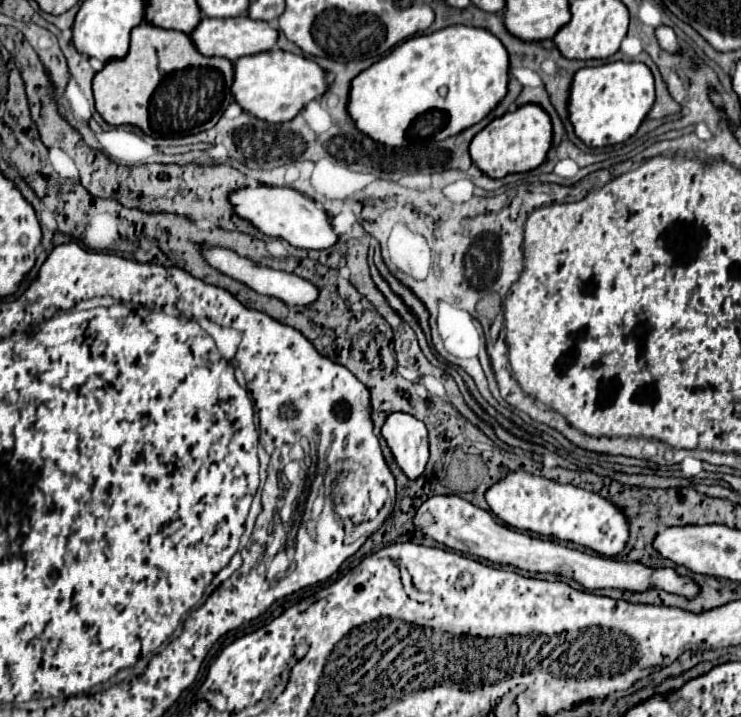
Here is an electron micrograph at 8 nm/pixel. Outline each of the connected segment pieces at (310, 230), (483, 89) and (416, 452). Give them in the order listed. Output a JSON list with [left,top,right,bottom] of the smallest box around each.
[[231,187,339,249],[349,25,509,147],[381,413,429,481]]

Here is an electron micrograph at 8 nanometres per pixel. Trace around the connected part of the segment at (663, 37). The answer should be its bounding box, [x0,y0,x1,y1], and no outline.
[655,25,679,53]

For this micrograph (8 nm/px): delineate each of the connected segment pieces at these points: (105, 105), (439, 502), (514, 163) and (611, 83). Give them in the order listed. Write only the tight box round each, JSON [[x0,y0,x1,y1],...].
[[93,23,233,137],[415,495,699,599],[471,105,553,179],[569,61,655,147]]

